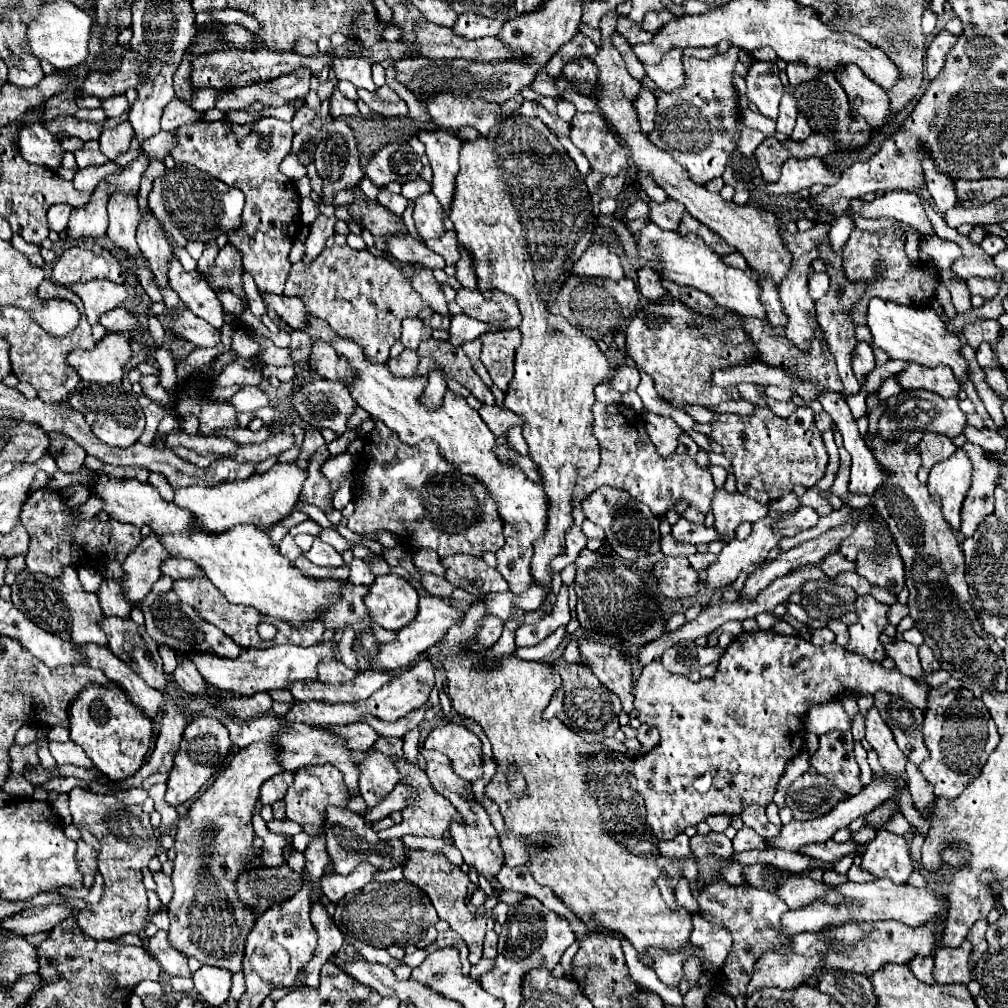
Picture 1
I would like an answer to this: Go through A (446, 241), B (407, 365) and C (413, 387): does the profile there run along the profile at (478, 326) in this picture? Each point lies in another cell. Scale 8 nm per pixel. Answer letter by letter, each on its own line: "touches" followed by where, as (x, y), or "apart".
A: apart
B: apart
C: apart

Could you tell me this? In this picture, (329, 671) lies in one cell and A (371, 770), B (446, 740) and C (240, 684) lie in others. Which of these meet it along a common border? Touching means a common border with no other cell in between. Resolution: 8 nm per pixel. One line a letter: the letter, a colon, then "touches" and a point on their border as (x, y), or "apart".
A: apart
B: apart
C: touches (319, 662)

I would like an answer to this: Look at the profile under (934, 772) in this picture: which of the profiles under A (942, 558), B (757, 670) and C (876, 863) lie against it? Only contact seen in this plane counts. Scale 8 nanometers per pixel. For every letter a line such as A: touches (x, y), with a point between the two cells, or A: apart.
A: touches (971, 692)
B: touches (927, 699)
C: apart

